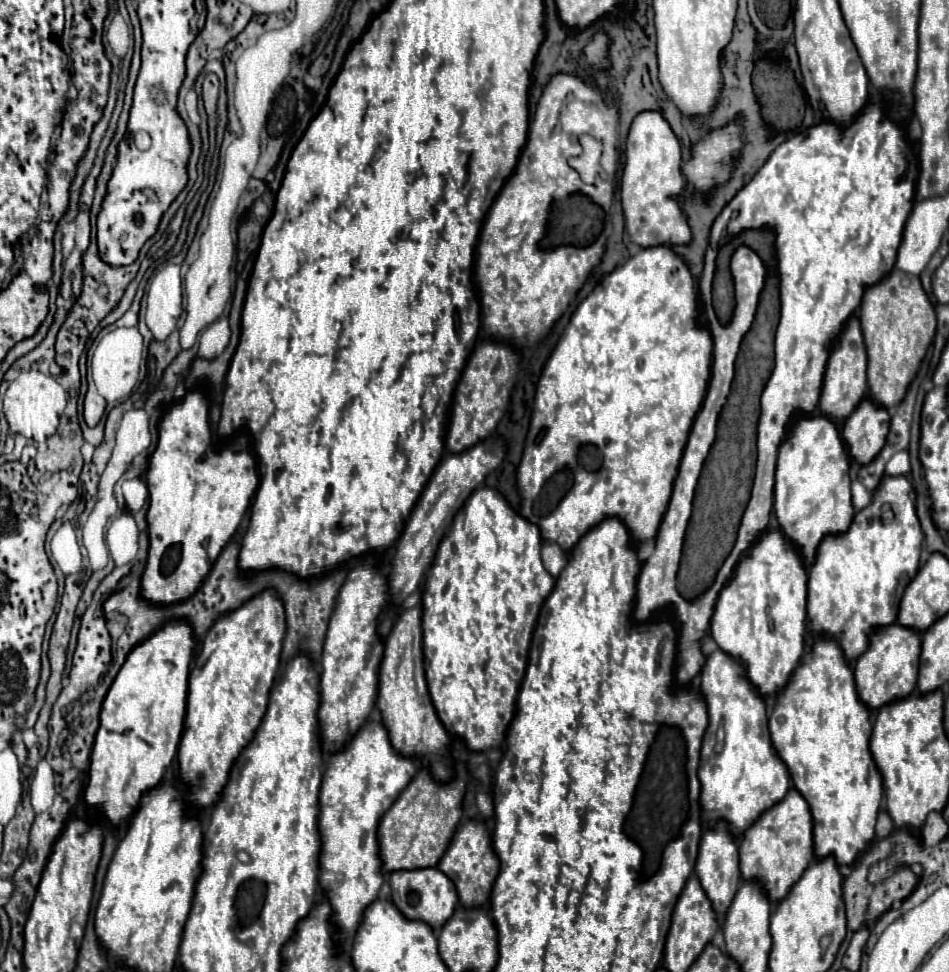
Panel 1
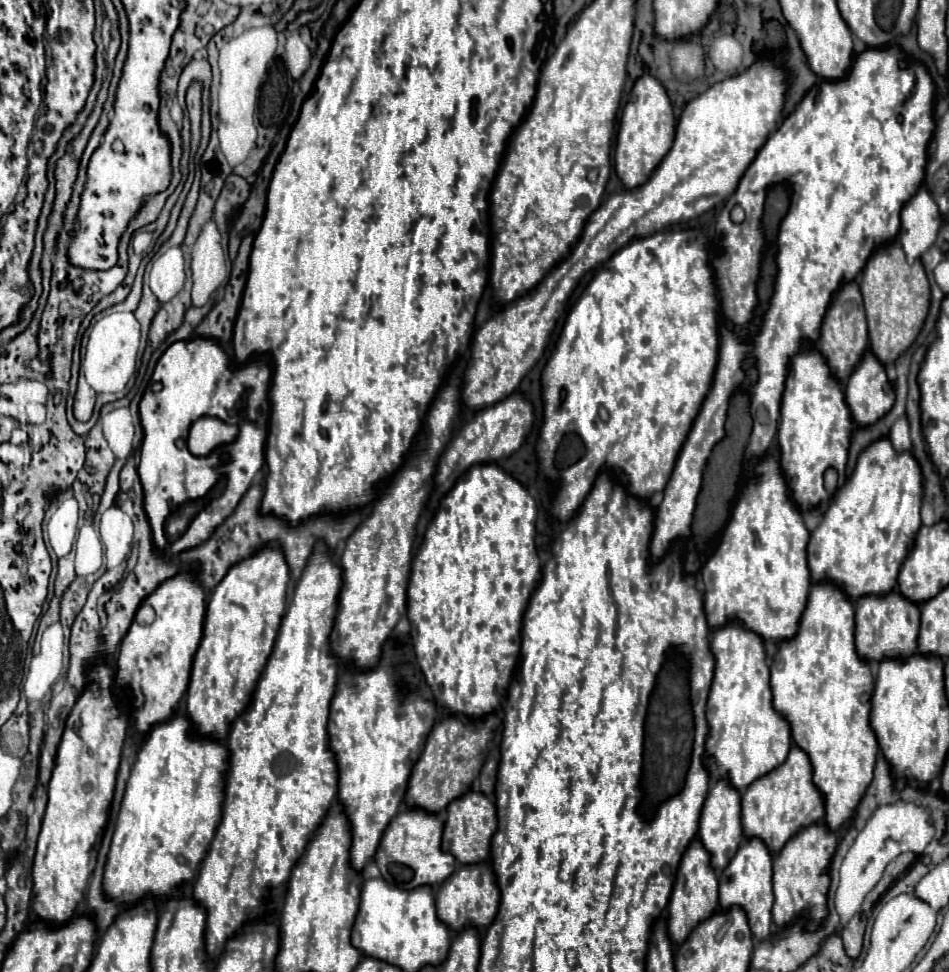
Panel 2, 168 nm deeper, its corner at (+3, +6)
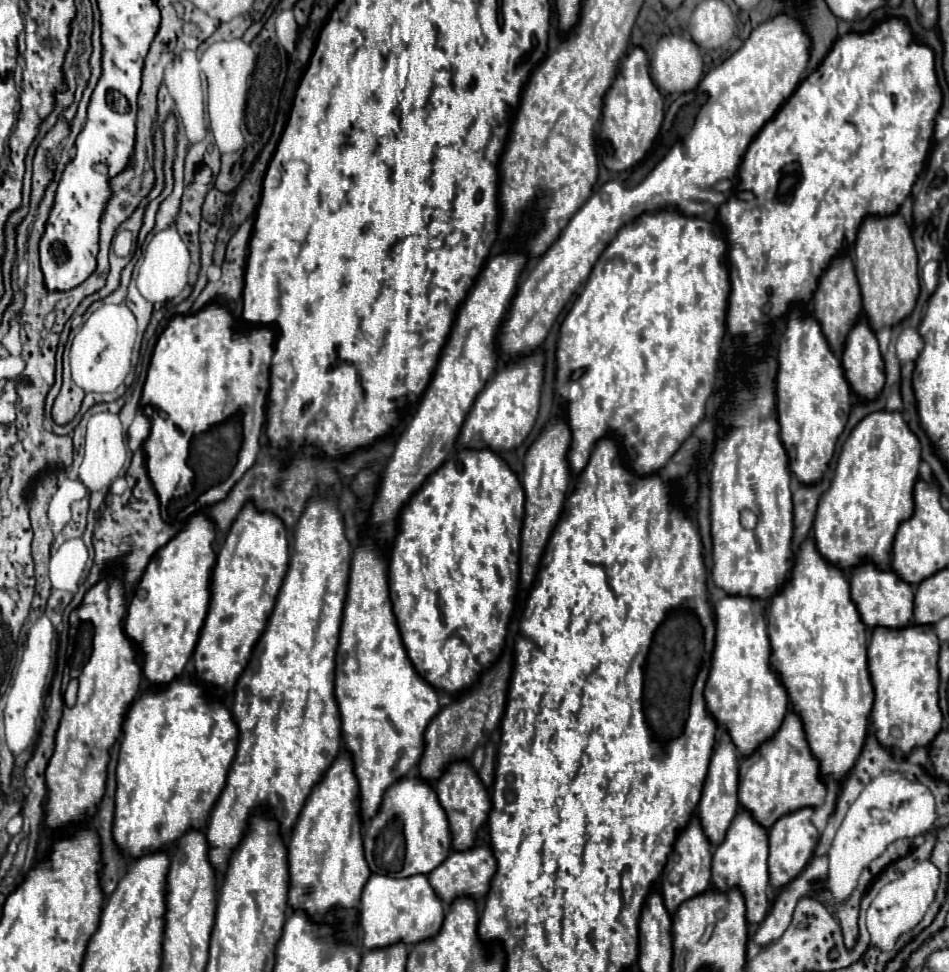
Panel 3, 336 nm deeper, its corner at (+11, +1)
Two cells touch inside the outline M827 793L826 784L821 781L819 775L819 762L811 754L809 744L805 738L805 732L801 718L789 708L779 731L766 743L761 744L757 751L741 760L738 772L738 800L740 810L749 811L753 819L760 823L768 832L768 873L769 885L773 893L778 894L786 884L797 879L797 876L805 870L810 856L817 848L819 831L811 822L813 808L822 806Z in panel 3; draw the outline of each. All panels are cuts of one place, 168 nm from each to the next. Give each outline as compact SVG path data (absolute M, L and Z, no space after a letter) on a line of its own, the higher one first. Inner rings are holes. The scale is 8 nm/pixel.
M789 708L779 731L757 751L741 760L738 772L740 810L749 811L767 832L781 816L802 808L822 806L827 793L819 775L819 762L811 754L801 718Z
M807 807L781 816L768 832L769 885L773 888L774 894L778 894L786 884L797 879L810 861L814 848L817 848L820 833L811 822L813 811L813 808Z

